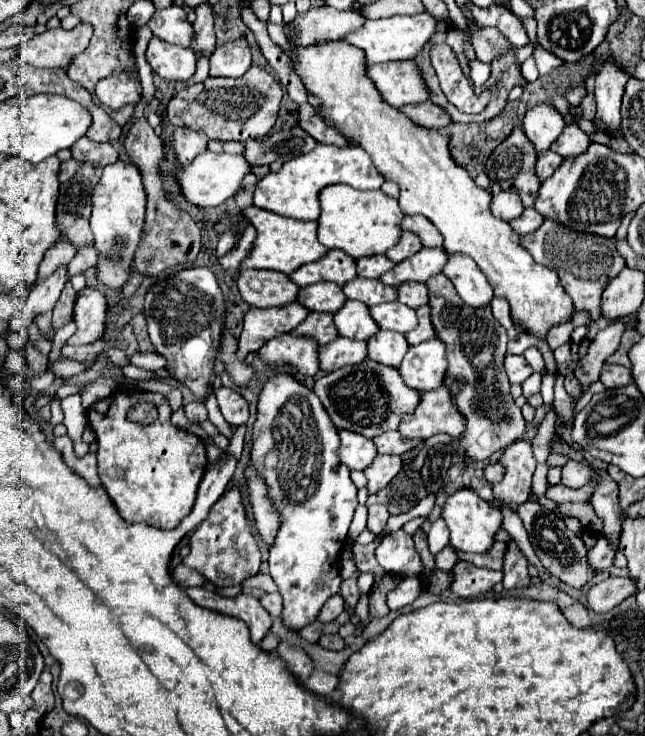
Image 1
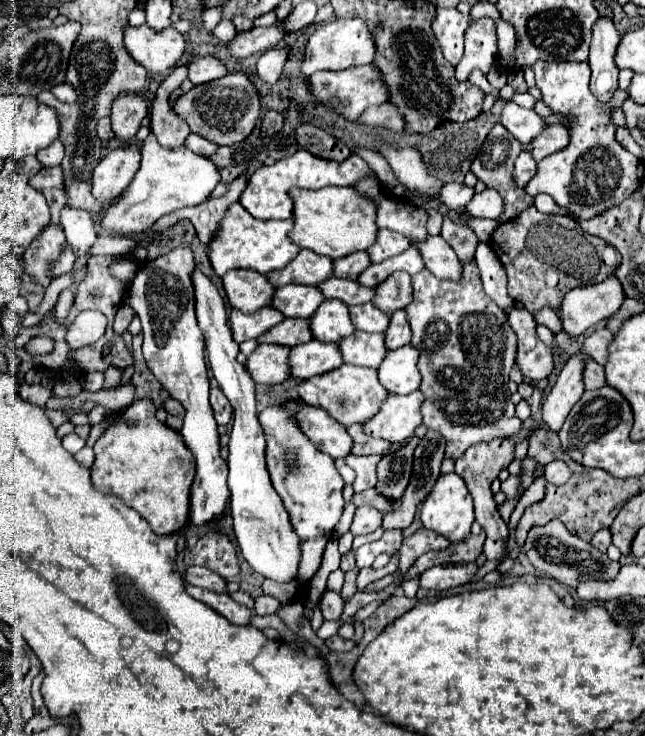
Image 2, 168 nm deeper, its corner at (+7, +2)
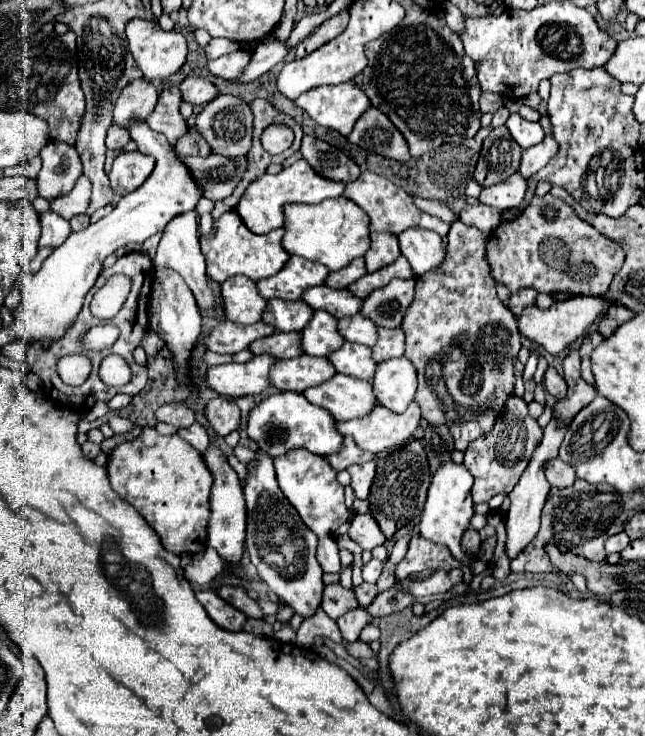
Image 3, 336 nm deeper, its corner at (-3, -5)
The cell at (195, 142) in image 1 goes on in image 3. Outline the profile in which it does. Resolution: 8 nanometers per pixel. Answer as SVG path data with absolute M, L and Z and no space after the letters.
M170 85L160 93L156 109L146 117L150 129L162 133L170 143L176 143L188 131L188 125L178 111L180 101L182 101L182 93L178 91L176 85Z

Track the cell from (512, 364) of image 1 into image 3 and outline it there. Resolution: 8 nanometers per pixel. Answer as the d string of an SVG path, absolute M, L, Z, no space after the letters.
M552 367L546 369L544 373L544 387L550 395L554 395L556 399L564 399L566 397L566 381L562 379L560 373L556 373Z

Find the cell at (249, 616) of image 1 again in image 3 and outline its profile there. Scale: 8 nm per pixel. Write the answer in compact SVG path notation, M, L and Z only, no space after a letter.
M198 591L196 599L202 603L202 607L206 609L208 617L222 629L226 631L240 631L246 623L246 615L242 615L240 611L236 611L234 607L230 607L230 603L226 603L224 599L220 599L214 591Z

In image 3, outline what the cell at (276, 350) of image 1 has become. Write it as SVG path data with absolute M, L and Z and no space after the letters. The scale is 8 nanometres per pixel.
M258 355L246 363L212 365L204 375L206 387L224 397L258 395L268 389L268 371L274 361L270 355Z

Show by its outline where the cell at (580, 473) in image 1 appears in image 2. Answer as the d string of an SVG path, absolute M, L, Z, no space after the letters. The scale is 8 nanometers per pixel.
M550 462L548 466L544 466L544 478L548 480L548 482L552 482L552 484L556 484L556 486L562 486L562 484L566 484L568 480L570 480L570 476L572 476L572 472L570 472L570 468L564 464L564 462Z

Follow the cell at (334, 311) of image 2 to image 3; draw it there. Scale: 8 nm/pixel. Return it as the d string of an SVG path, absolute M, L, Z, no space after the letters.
M314 311L310 323L306 323L306 327L302 329L302 353L326 357L338 347L342 347L344 339L338 335L338 331L334 331L336 323L338 321L332 315L326 315L326 311Z

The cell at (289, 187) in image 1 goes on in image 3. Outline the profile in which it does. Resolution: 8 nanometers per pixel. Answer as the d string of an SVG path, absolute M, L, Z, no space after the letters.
M300 159L294 165L282 169L278 175L264 173L262 177L254 179L246 187L246 191L240 197L234 211L240 215L240 219L246 223L246 227L252 233L270 233L272 229L278 229L284 225L282 205L286 205L286 203L320 203L330 197L340 197L342 191L344 191L342 183L326 183L326 179L318 179L318 175L314 175L312 167L304 159Z

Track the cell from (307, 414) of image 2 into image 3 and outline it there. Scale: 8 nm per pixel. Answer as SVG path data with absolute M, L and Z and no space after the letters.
M278 393L262 399L248 413L246 433L258 449L270 457L278 457L300 447L314 455L330 455L342 447L342 435L338 435L338 429L334 427L334 417L326 409L312 405L302 393Z

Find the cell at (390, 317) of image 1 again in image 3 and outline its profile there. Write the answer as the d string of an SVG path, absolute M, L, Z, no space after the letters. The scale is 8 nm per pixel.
M352 315L352 317L338 321L338 333L350 343L360 343L360 345L372 347L376 327L374 327L374 323L370 323L370 319L362 319L362 315Z

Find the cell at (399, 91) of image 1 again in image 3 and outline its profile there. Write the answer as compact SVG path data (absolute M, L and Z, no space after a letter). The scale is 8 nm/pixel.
M350 81L310 89L294 103L302 107L318 125L334 129L344 137L352 131L356 119L370 107L370 101L362 95L362 89L354 87Z

